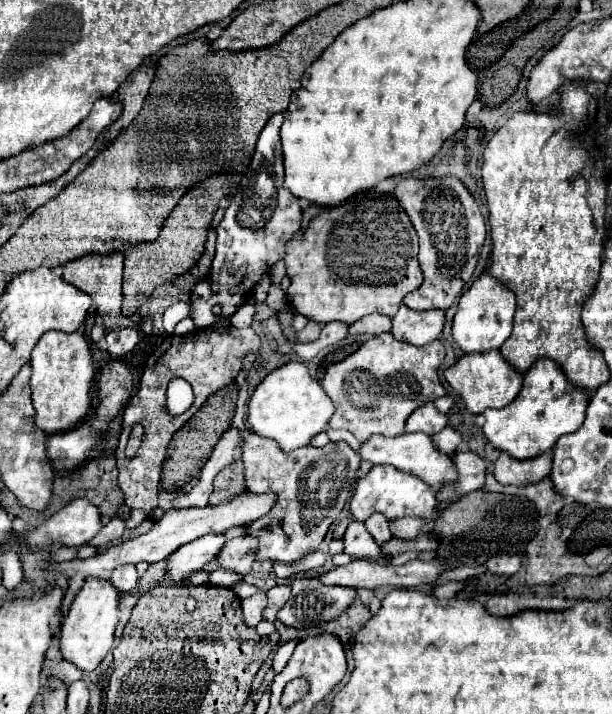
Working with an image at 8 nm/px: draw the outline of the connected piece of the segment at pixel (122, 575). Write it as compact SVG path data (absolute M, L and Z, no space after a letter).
M124 564L124 566L116 568L116 572L112 574L112 584L122 592L134 590L136 582L138 582L138 574L136 574L136 568L132 564Z

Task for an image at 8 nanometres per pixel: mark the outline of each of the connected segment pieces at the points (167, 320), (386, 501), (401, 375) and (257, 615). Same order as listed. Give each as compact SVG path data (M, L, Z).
M176 302L176 304L172 304L172 306L166 310L166 314L164 314L164 334L170 336L170 334L174 332L174 326L176 326L182 318L186 318L188 312L190 312L190 302Z
M374 466L366 476L362 476L356 482L356 490L350 500L350 512L352 512L354 520L360 520L360 522L368 520L374 512L384 514L388 520L396 520L396 518L404 518L404 516L434 520L438 514L438 498L432 492L432 488L428 484L424 484L420 478L400 472L392 466Z
M378 334L370 338L360 346L360 350L326 370L322 388L336 406L328 426L350 430L360 442L366 442L374 434L404 434L404 424L418 406L446 396L446 388L438 376L444 356L446 350L442 340L432 340L424 346L412 346L394 340L392 334Z
M264 590L242 600L242 614L244 614L246 626L256 626L262 620L262 610L264 610L266 602L268 602L268 598L266 598Z

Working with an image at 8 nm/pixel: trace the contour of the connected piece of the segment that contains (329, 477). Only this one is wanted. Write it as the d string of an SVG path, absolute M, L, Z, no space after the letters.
M240 400L234 416L234 426L244 430L244 474L248 492L276 492L278 502L270 514L248 524L248 536L258 538L258 560L296 562L306 554L318 550L330 524L340 516L348 494L356 482L360 456L346 442L328 442L324 448L302 446L284 454L270 438L256 436L244 426L246 402Z

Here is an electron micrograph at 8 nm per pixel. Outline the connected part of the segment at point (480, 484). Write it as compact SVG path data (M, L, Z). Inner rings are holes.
M456 452L454 464L458 468L458 482L444 486L442 490L456 490L458 494L468 494L484 488L486 462L476 452Z

